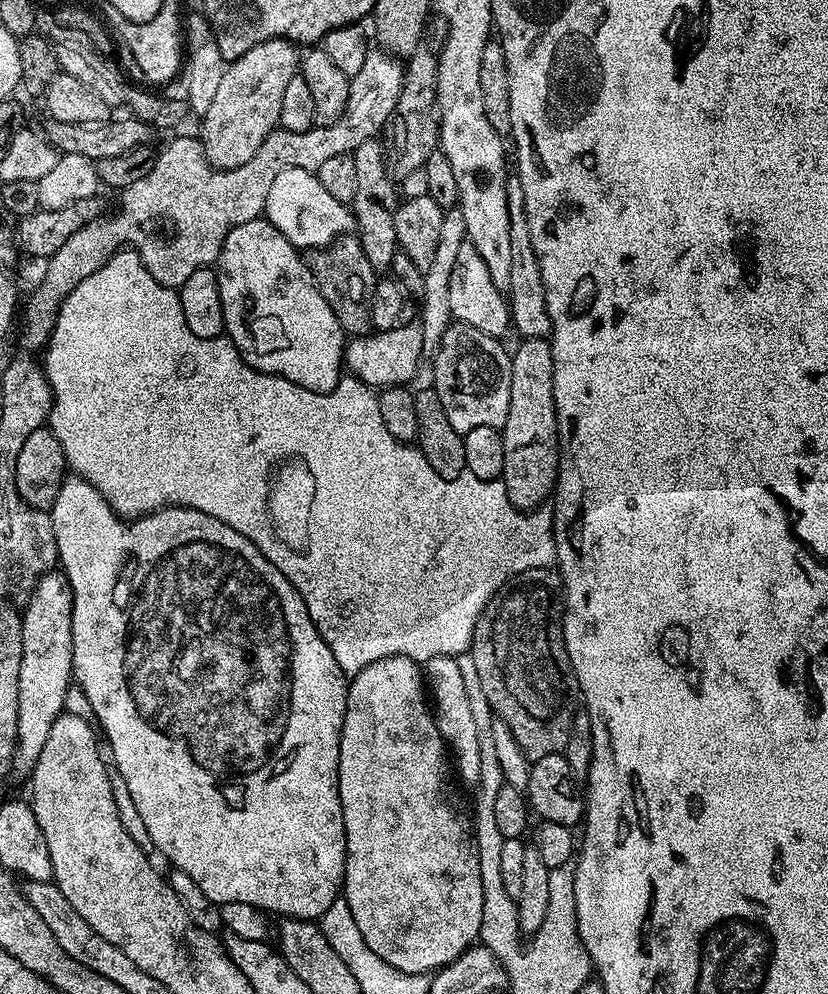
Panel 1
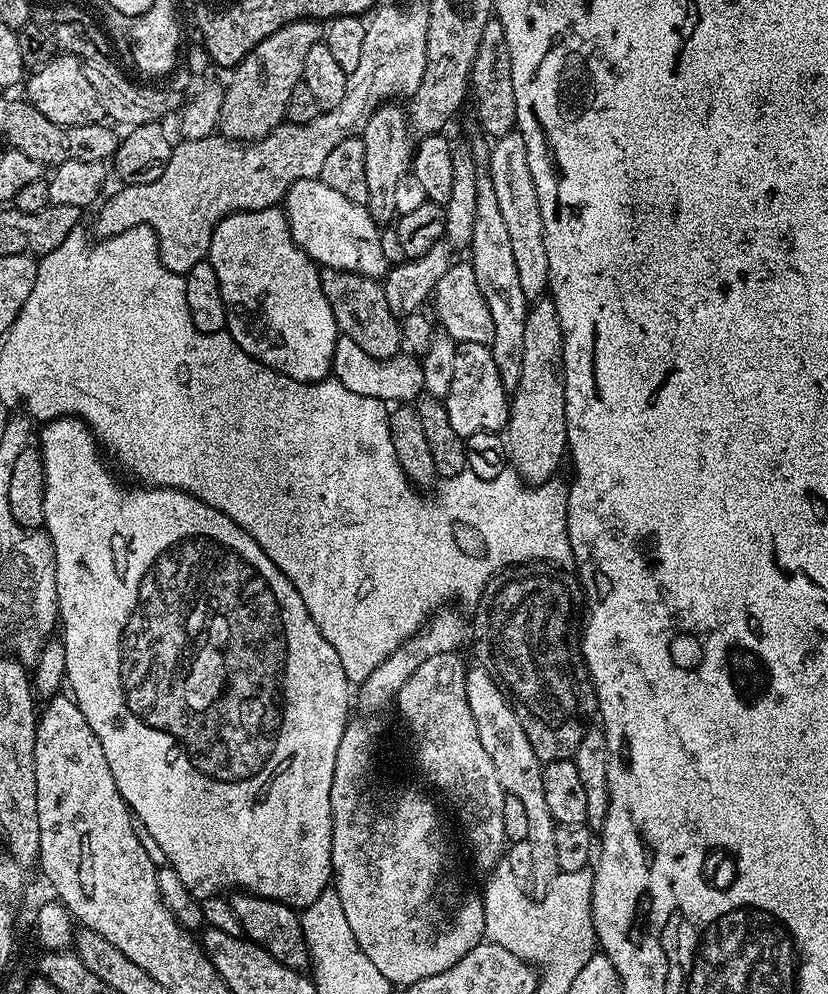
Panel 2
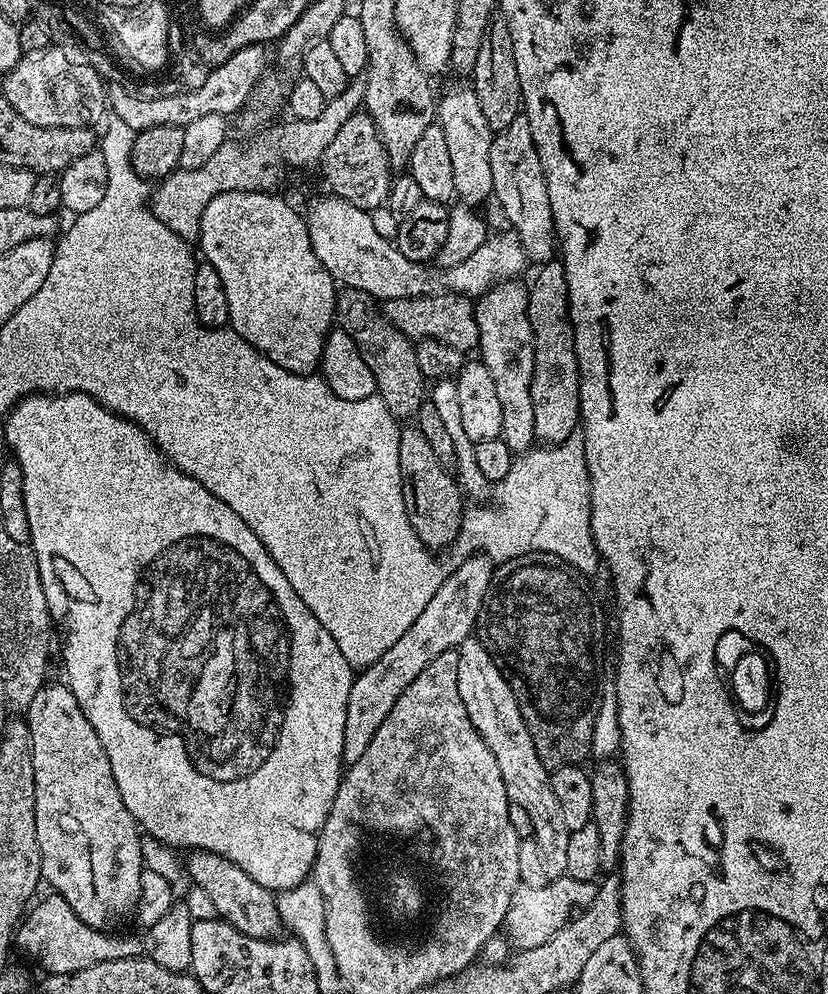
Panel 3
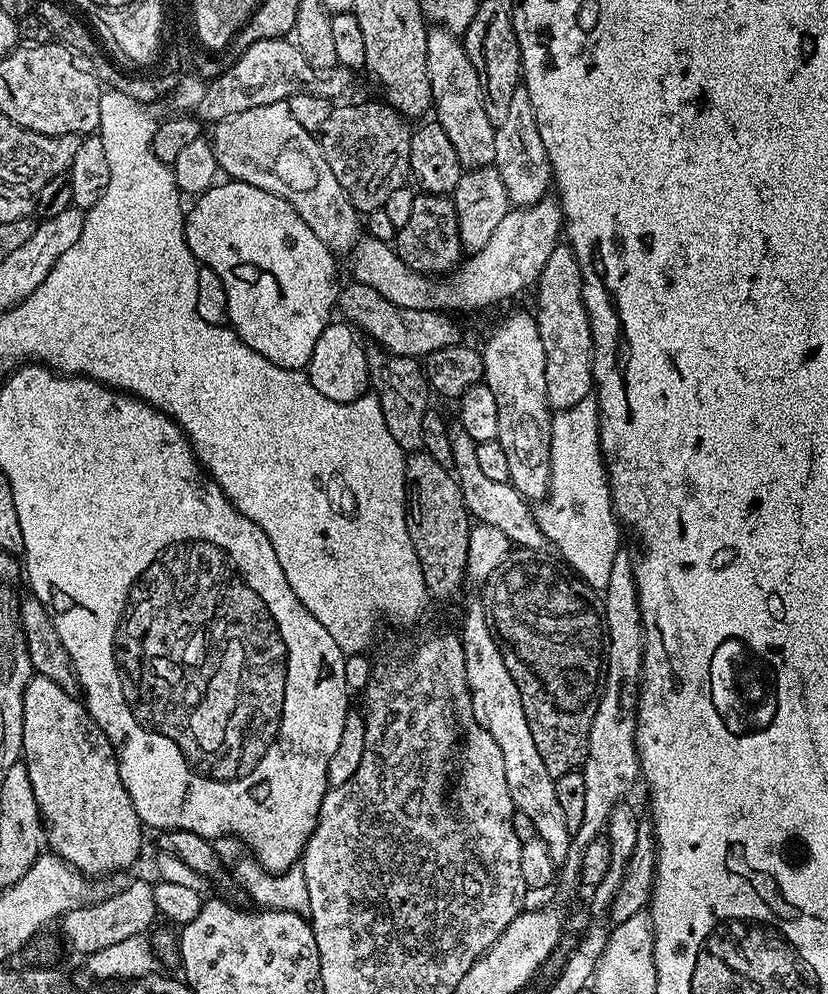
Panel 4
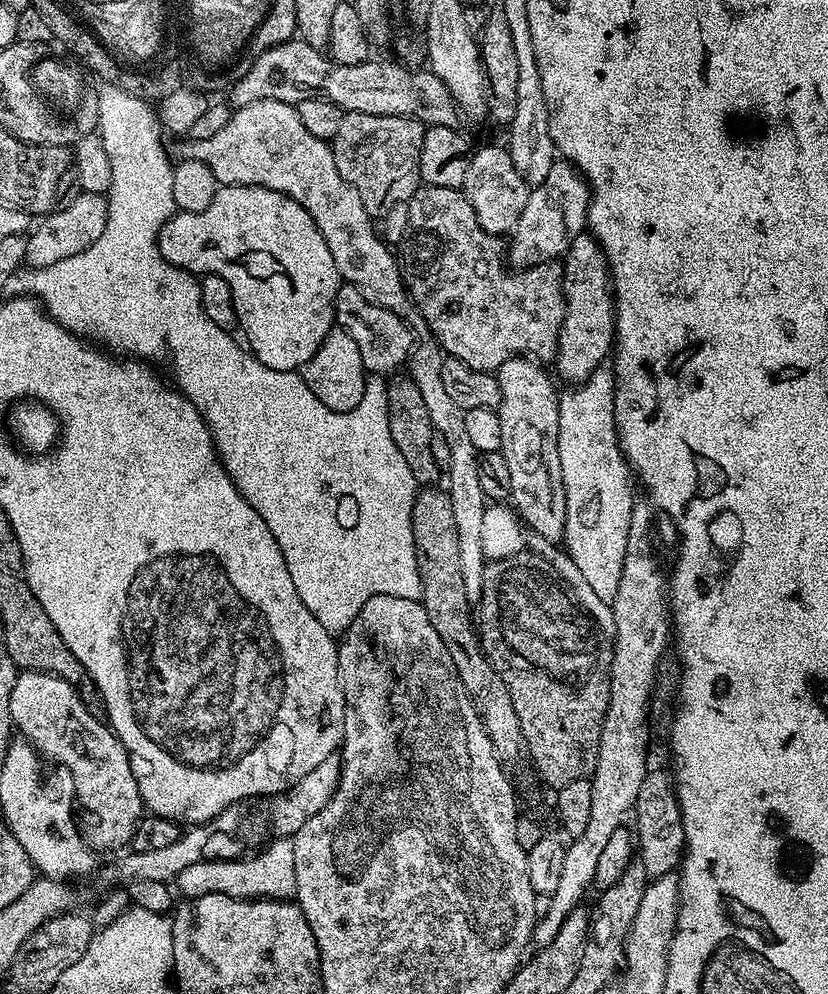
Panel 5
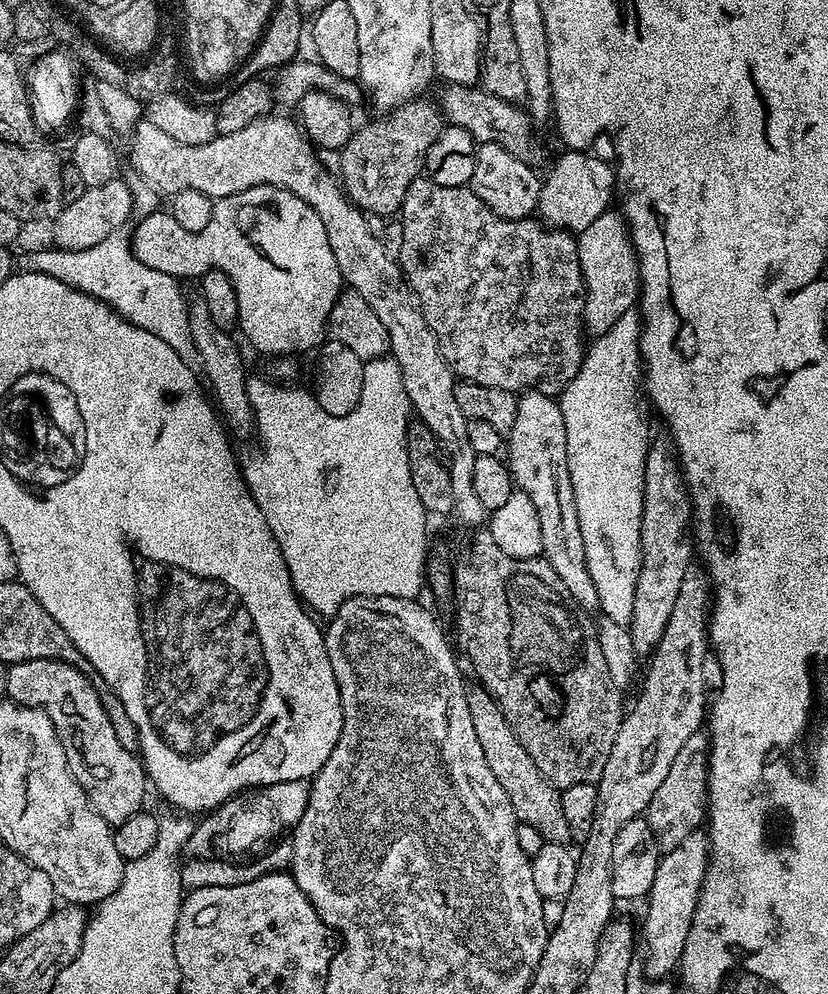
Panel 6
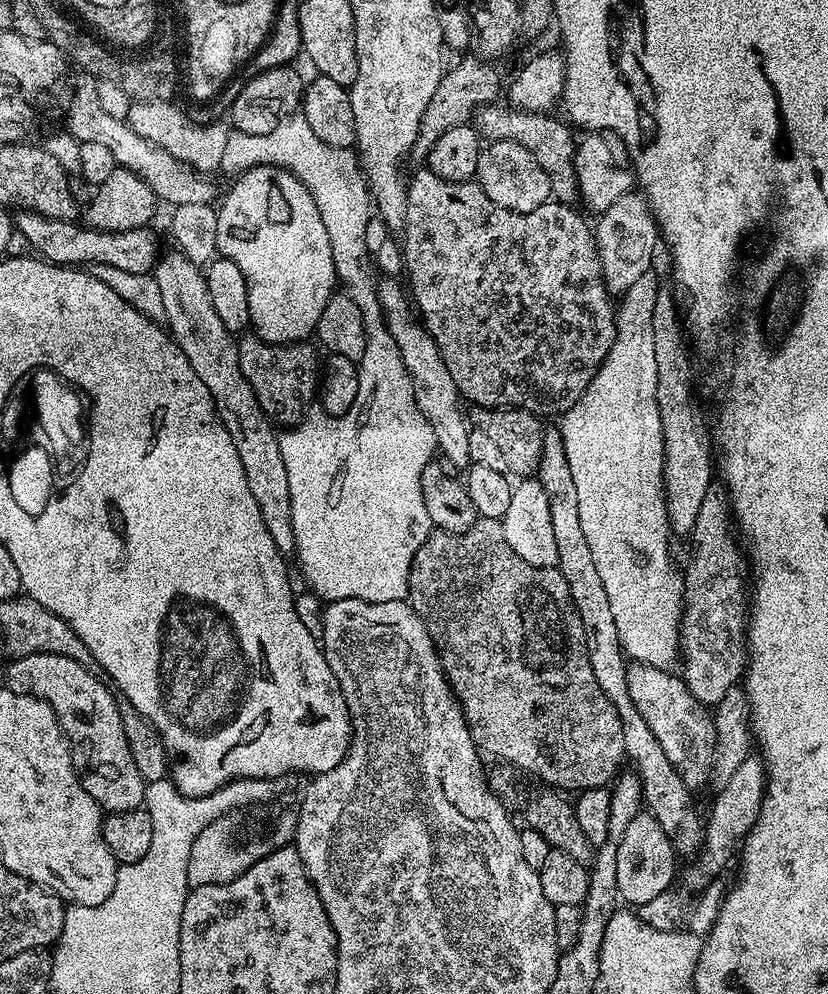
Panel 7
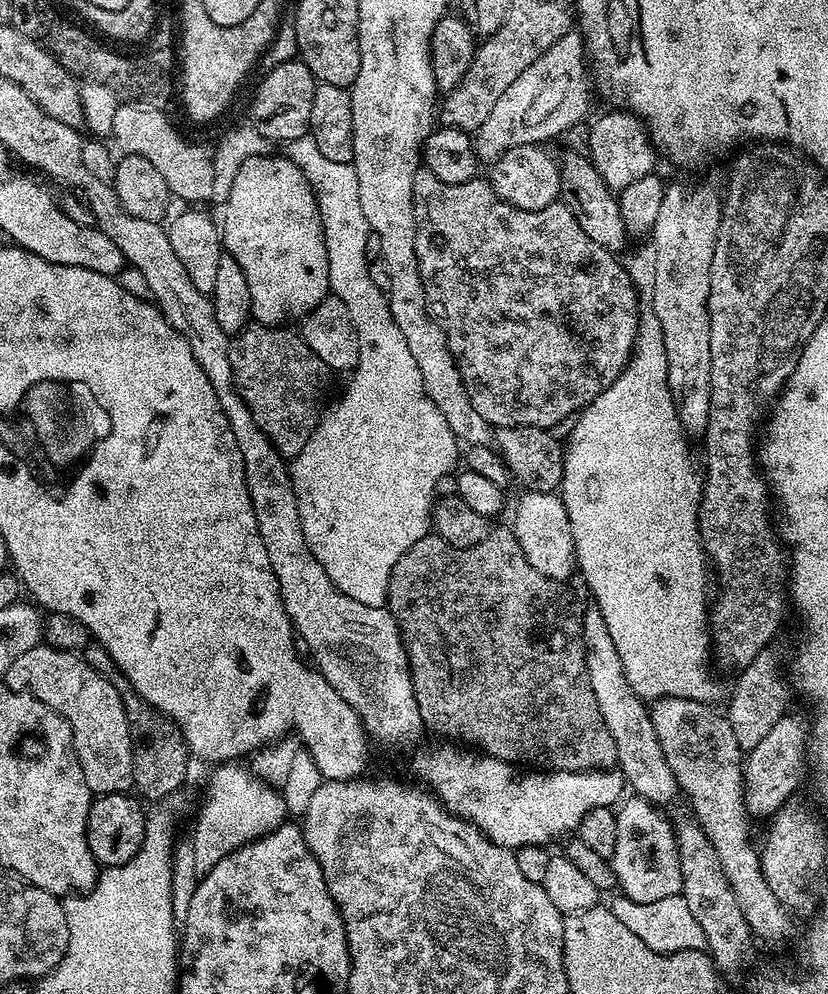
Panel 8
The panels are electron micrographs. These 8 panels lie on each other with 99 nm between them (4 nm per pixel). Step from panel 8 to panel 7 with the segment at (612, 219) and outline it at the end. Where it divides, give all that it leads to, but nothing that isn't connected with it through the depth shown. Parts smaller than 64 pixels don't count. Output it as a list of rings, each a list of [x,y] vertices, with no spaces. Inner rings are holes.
[[[493,102],[477,108],[474,117],[476,131],[488,142],[509,140],[526,146],[526,150],[536,155],[538,166],[542,166],[550,178],[551,199],[557,204],[575,205],[580,200],[580,187],[574,166],[577,141],[572,140],[573,129],[563,119],[555,120],[555,115],[552,114],[522,112],[511,106],[499,108],[498,105],[499,103]]]

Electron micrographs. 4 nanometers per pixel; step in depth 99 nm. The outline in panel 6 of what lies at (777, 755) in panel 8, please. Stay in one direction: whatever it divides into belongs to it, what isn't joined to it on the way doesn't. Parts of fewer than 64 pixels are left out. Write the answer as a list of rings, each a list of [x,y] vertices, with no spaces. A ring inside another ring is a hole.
[[[704,830],[692,832],[686,842],[667,849],[661,855],[658,874],[654,874],[654,886],[650,886],[646,897],[648,909],[644,912],[644,932],[642,928],[642,948],[648,951],[644,968],[649,977],[668,978],[664,976],[677,971],[686,946],[686,934],[690,934],[692,929],[709,859],[708,833]]]

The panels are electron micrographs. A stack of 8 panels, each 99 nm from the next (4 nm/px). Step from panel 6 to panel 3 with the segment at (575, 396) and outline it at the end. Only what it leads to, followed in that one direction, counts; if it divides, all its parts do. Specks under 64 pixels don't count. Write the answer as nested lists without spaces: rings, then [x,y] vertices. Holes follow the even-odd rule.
[[[579,431],[551,446],[536,446],[517,455],[510,466],[510,474],[495,485],[494,496],[495,492],[493,504],[484,502],[479,505],[481,508],[469,507],[465,511],[454,545],[457,557],[471,556],[477,550],[483,550],[493,561],[503,562],[525,556],[528,552],[545,552],[562,558],[562,562],[585,574],[592,574],[596,567],[601,567],[600,552],[590,530],[590,474],[586,466],[584,438]]]

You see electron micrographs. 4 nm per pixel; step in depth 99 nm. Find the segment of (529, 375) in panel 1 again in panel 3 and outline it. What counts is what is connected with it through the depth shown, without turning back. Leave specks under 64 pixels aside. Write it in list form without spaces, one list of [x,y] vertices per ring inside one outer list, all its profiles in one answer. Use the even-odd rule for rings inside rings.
[[[553,258],[541,263],[528,289],[528,317],[534,330],[534,378],[532,397],[534,398],[534,430],[540,442],[559,442],[570,433],[577,431],[580,422],[580,375],[574,350],[574,326],[568,309],[566,290],[566,270],[559,259]]]

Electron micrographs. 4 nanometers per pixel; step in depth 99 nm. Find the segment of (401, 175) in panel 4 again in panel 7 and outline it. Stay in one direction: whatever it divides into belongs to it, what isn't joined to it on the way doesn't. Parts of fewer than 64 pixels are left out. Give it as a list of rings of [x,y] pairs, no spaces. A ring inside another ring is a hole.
[[[479,58],[471,59],[462,61],[457,68],[449,67],[445,71],[444,76],[438,82],[438,90],[434,90],[434,98],[430,98],[430,106],[426,106],[426,114],[422,114],[422,122],[420,123],[414,149],[414,156],[417,156],[420,162],[427,161],[434,142],[438,142],[438,138],[442,138],[442,134],[446,134],[446,130],[454,130],[454,126],[462,126],[469,123],[475,117],[477,108],[493,103],[497,99],[496,95],[499,92],[501,95],[502,84],[500,88],[500,76],[496,73],[497,65]]]

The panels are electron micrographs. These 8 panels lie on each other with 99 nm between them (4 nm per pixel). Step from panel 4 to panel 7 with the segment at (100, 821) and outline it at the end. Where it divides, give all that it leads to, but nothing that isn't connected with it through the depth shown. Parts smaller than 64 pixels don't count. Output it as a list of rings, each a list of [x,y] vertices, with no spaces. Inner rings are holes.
[[[43,652],[18,656],[11,663],[6,687],[11,692],[48,701],[72,748],[72,764],[76,767],[76,775],[79,776],[86,794],[90,794],[90,798],[94,798],[108,814],[141,807],[146,782],[142,774],[138,774],[134,758],[130,758],[126,730],[122,730],[122,718],[118,718],[116,698],[109,685],[97,673],[86,670],[78,666],[78,662],[58,654]]]

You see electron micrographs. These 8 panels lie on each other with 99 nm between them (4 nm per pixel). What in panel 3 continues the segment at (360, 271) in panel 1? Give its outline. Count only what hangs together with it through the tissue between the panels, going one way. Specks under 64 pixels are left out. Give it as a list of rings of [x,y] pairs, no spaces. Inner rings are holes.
[[[341,287],[336,294],[338,328],[353,339],[361,352],[363,361],[370,366],[376,391],[388,404],[390,414],[404,422],[407,416],[415,417],[426,401],[426,381],[422,370],[418,370],[418,358],[413,341],[384,317],[381,305],[370,294],[362,290]],[[425,387],[425,390],[424,390]]]

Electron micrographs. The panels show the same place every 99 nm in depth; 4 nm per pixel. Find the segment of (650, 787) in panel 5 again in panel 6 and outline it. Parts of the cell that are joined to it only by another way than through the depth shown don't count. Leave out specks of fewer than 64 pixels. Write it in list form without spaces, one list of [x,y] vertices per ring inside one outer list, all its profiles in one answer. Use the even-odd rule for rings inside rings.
[[[691,751],[677,754],[670,765],[670,774],[666,774],[662,786],[654,790],[646,819],[658,846],[667,850],[686,842],[686,838],[705,823],[708,807],[708,790],[706,787],[706,768],[703,763],[692,764]]]

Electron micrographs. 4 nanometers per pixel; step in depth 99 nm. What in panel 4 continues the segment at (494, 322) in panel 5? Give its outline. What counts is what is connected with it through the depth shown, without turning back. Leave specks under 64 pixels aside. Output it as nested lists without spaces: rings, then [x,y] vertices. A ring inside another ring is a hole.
[[[433,192],[417,194],[414,207],[406,226],[395,233],[396,253],[410,266],[410,270],[425,274],[447,274],[457,267],[462,260],[460,235],[458,234],[458,214],[452,205],[451,195],[435,196]]]

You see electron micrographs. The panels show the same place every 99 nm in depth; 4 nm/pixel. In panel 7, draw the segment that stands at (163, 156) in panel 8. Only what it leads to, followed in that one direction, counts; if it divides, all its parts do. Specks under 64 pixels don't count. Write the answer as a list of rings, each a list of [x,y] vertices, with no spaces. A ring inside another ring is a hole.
[[[146,100],[137,103],[126,113],[128,125],[138,134],[142,134],[142,138],[146,138],[154,146],[166,150],[166,154],[170,154],[175,160],[181,160],[195,172],[212,174],[208,172],[214,171],[223,160],[225,163],[226,157],[229,155],[229,125],[224,122],[196,125],[187,117],[183,107],[175,108],[174,105],[172,100]]]

